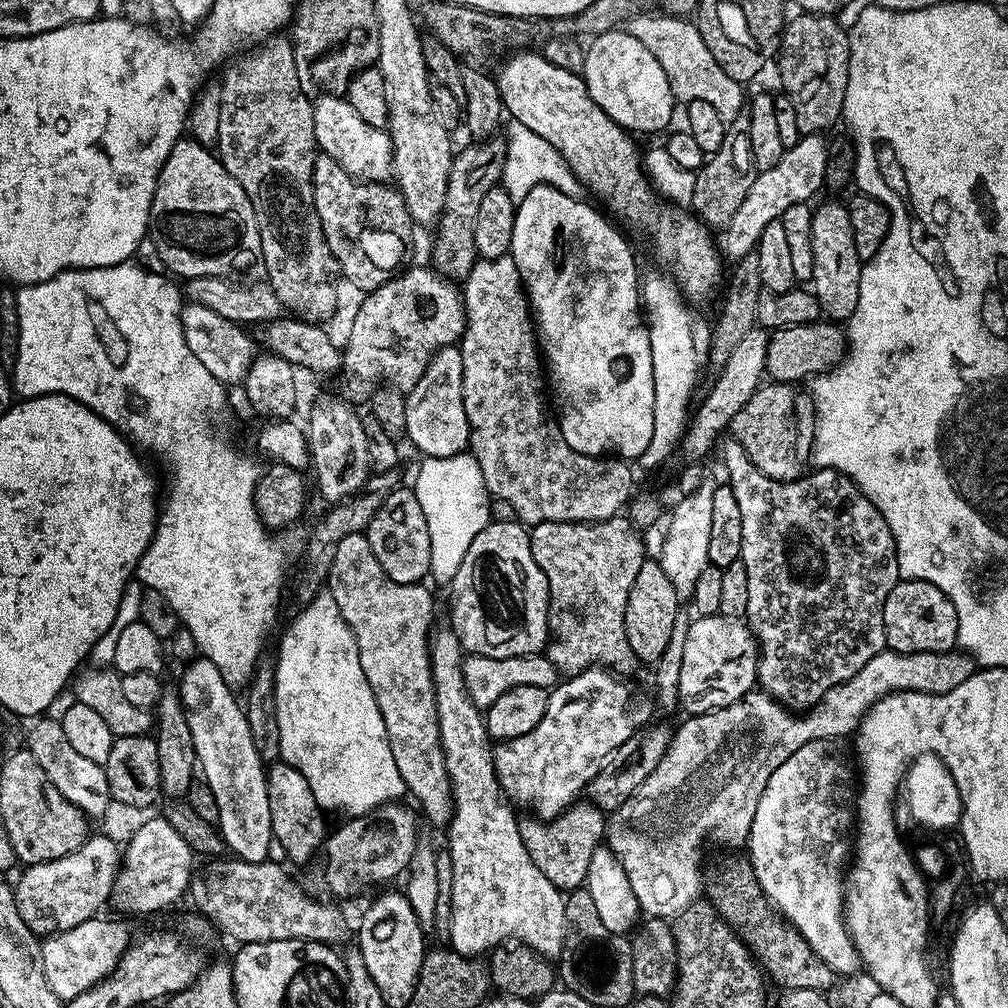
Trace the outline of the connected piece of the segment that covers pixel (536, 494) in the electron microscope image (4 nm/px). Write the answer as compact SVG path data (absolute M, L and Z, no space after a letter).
M511 254L490 258L489 260L478 259L473 269L462 281L462 295L464 298L464 314L466 325L464 335L458 341L458 347L462 354L462 392L464 405L466 406L466 418L472 428L470 437L470 450L475 456L478 466L482 466L482 478L486 482L489 493L495 498L505 499L510 502L516 511L517 517L525 525L541 524L542 522L570 522L571 524L586 524L594 520L609 520L617 515L629 503L633 495L632 472L627 463L619 458L601 458L587 456L570 450L566 438L562 438L562 430L555 419L548 420L548 404L544 401L546 396L546 372L542 367L542 353L538 347L538 337L534 327L534 317L528 303L528 294L524 291L524 284L520 281L518 266Z

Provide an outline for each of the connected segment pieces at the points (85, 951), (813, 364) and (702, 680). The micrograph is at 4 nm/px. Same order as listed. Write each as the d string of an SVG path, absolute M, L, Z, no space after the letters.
M93 918L74 926L65 932L56 932L41 943L42 964L46 970L46 980L61 1002L67 1002L83 991L90 990L96 983L102 982L120 960L120 956L130 945L128 928L116 920Z
M819 320L802 326L778 328L769 335L765 373L773 383L798 384L804 378L809 379L835 367L846 353L845 331L833 321Z
M696 616L689 628L682 655L682 674L680 680L680 704L685 713L699 714L712 712L715 708L725 708L741 700L746 693L757 687L756 671L760 661L760 645L756 643L751 628L743 619L735 620L729 616Z

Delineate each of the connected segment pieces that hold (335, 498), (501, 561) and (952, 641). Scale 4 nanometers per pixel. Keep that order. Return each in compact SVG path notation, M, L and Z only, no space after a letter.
M336 396L322 397L313 406L306 423L310 468L316 471L320 496L328 500L329 505L339 504L341 500L355 496L358 490L362 490L369 476L373 475L364 420L351 408L353 405L347 399L344 400Z
M519 519L512 521L493 520L470 542L458 574L450 585L452 591L452 620L450 626L460 640L465 653L505 660L515 656L534 656L545 651L550 639L548 630L548 579L534 562L530 550L530 532Z
M899 579L882 610L886 645L893 652L951 652L957 647L958 614L954 602L938 586L921 580Z

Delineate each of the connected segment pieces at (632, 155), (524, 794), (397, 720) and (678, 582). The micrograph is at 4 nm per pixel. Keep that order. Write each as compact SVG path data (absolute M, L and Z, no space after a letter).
M513 51L509 55L512 57L501 66L500 76L495 77L498 90L502 94L505 113L515 123L526 126L526 130L534 130L534 134L546 138L546 142L550 142L550 146L554 146L554 150L562 154L562 158L585 189L589 193L597 192L602 199L608 200L609 206L612 207L611 215L617 221L625 220L630 227L641 228L644 232L652 228L652 244L656 247L657 258L665 264L663 267L670 268L668 270L672 279L680 285L681 292L693 305L706 303L715 292L717 295L722 284L722 272L720 276L722 252L717 241L715 239L712 241L713 233L708 225L703 224L699 216L683 207L673 206L668 202L656 204L658 196L648 179L648 173L644 171L641 149L636 149L636 144L632 141L635 139L628 130L618 127L602 110L602 106L598 106L598 102L590 98L590 90L583 75L562 70L562 66L554 66L554 62L546 62L546 58L539 51L532 51Z
M600 666L567 677L564 688L562 684L549 691L546 714L530 734L495 745L492 761L509 801L529 804L541 820L554 819L587 789L618 746L653 719L653 701L640 692L631 692L620 680L619 675Z
M364 532L346 534L346 538L338 542L334 566L327 582L334 602L338 602L338 610L342 610L342 616L346 618L358 642L362 670L374 690L378 710L382 710L382 722L386 722L390 750L394 754L394 762L398 762L398 774L402 774L404 787L409 793L416 795L415 803L422 812L424 810L432 823L447 826L452 822L452 779L448 777L446 770L446 758L438 726L436 687L432 681L430 637L434 631L432 619L436 616L436 604L432 601L432 592L426 585L424 582L394 582L394 578L390 578L386 570L378 566L378 558L374 558L374 550L370 550L370 542Z
M705 482L692 494L681 495L672 512L672 521L668 524L668 533L664 536L664 545L660 548L658 559L662 570L670 582L674 582L674 590L682 598L691 597L695 583L701 577L702 570L708 565L710 550L710 521L712 520L714 487Z

